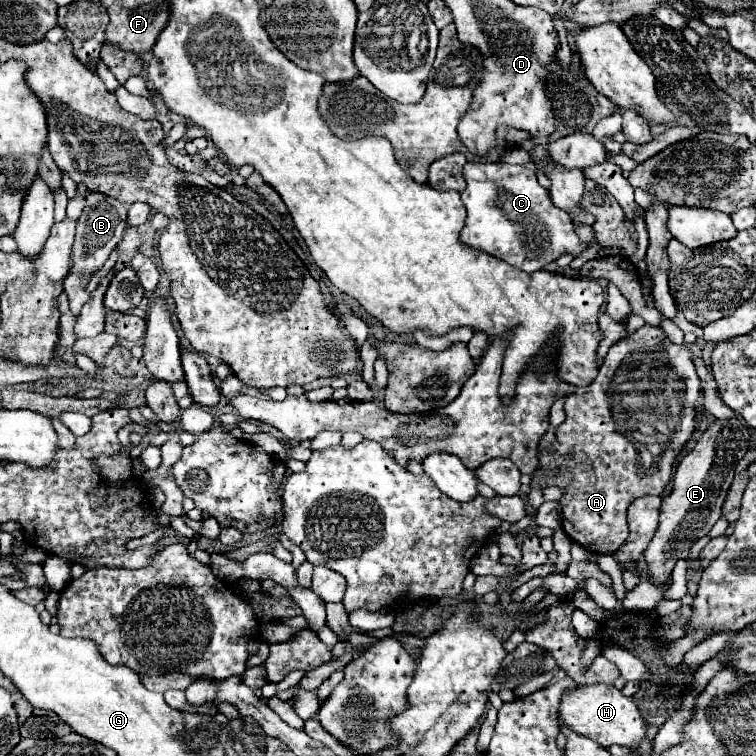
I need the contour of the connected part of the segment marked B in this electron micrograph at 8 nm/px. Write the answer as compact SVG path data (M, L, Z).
M87 192L85 208L83 208L83 214L77 222L71 272L83 272L83 274L91 272L91 274L95 274L105 264L105 260L113 252L113 248L119 244L125 228L127 228L127 206L125 204L117 202L115 198L105 196L101 192Z

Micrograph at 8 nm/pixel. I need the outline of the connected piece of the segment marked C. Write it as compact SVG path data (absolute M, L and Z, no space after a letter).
M467 162L463 174L467 182L467 188L461 192L461 200L467 208L465 228L461 230L463 244L479 248L523 272L543 270L563 254L579 258L593 246L575 234L569 214L553 206L549 192L537 182L535 172L523 164Z

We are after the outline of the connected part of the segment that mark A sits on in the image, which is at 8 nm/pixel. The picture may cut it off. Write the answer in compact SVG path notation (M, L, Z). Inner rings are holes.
M643 324L637 332L633 332L629 338L623 338L619 340L617 344L613 344L599 368L599 374L597 378L585 386L585 388L577 388L571 396L567 396L565 400L565 422L561 426L557 426L557 440L555 444L551 444L545 452L539 452L539 468L541 472L545 474L545 480L541 482L541 486L561 486L565 488L565 494L561 498L561 504L563 504L563 522L561 522L561 528L567 532L567 536L575 542L579 542L583 548L587 548L589 552L595 552L595 554L613 554L615 550L619 550L619 546L627 540L629 536L629 528L627 528L627 506L645 496L645 494L655 494L655 496L661 496L665 486L671 482L671 476L673 476L673 466L675 466L675 460L683 454L683 448L685 444L693 438L695 434L695 424L697 424L697 404L699 404L699 398L703 396L703 390L701 390L701 380L697 376L697 370L695 370L695 364L693 364L693 350L691 350L693 344L673 344L665 332L657 326L651 326L651 324ZM639 422L649 422L657 432L655 434L643 434L639 430Z

